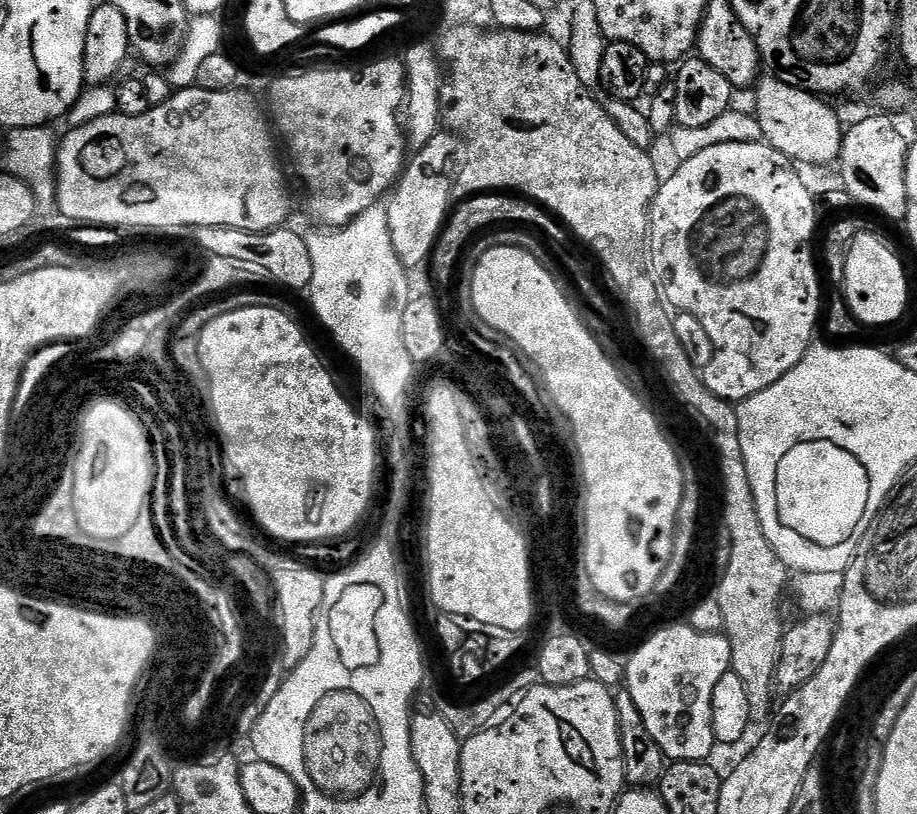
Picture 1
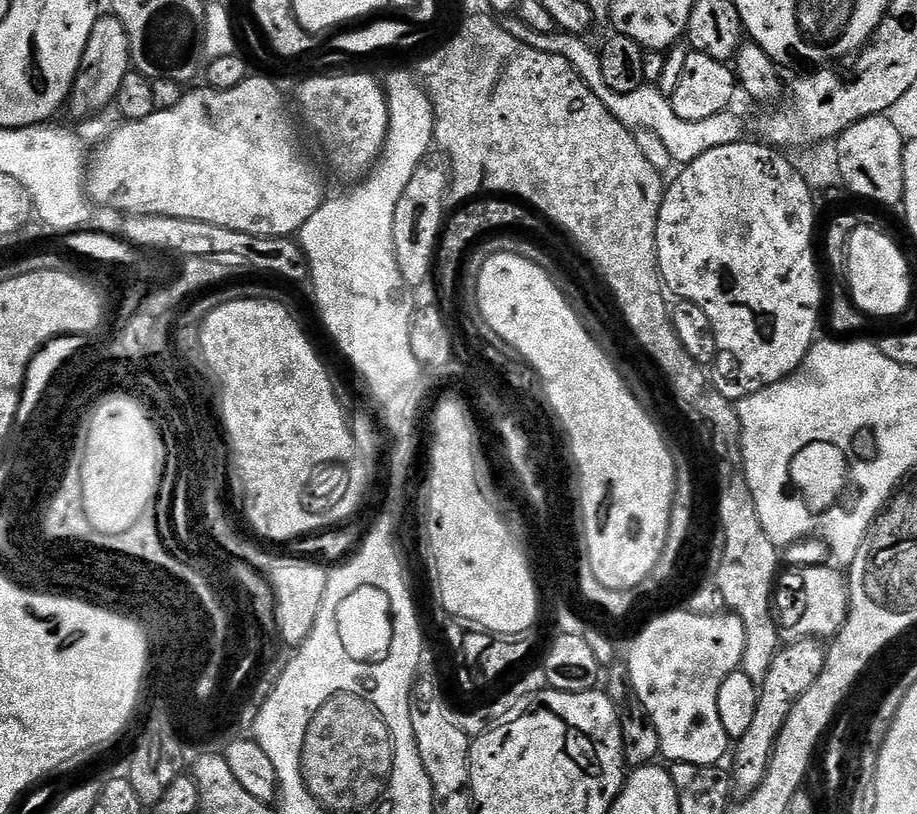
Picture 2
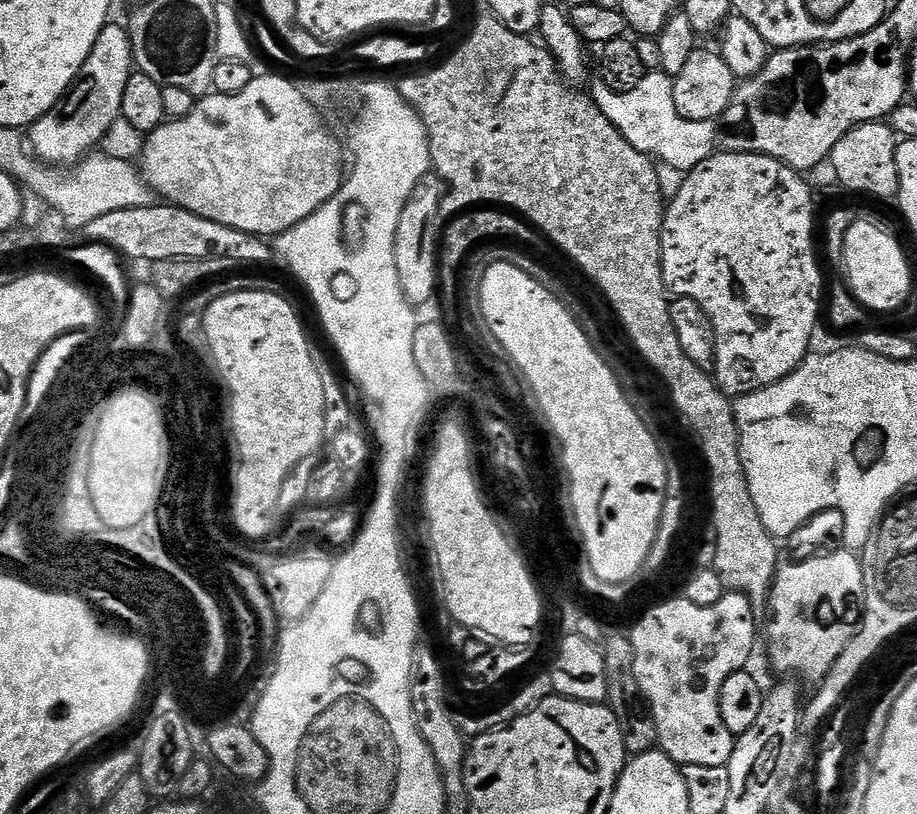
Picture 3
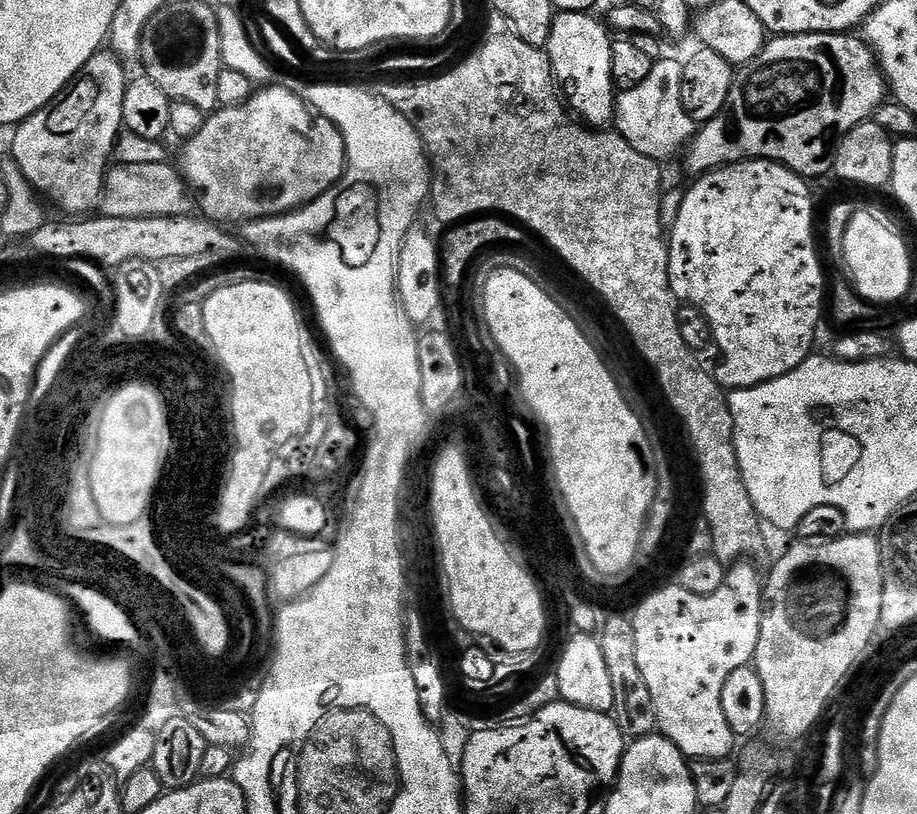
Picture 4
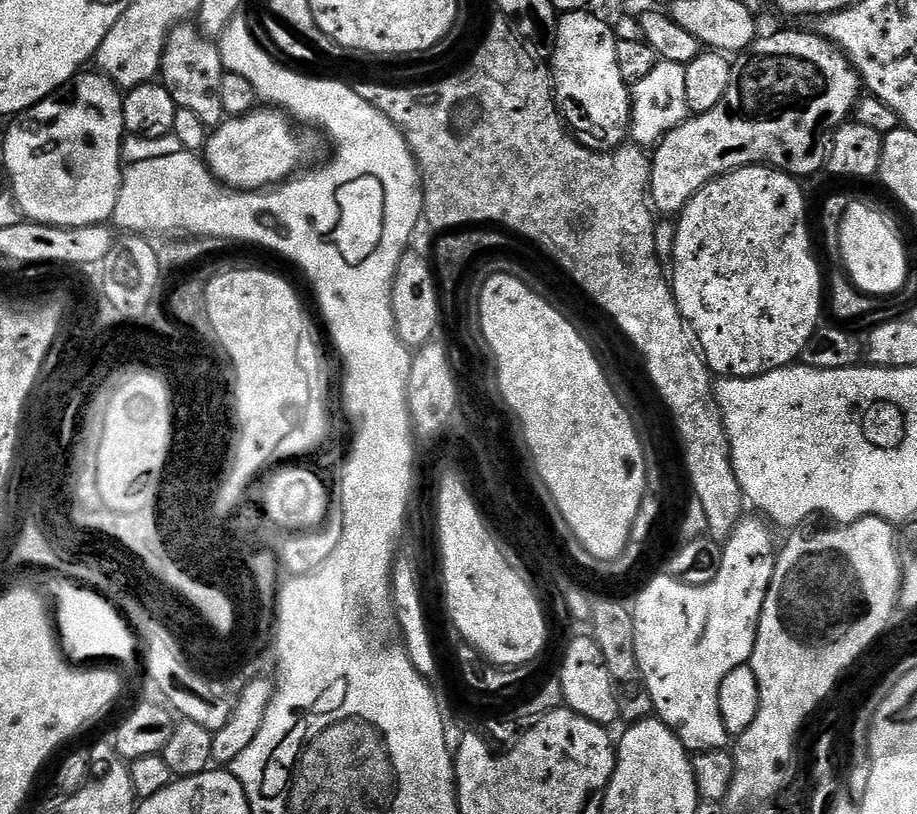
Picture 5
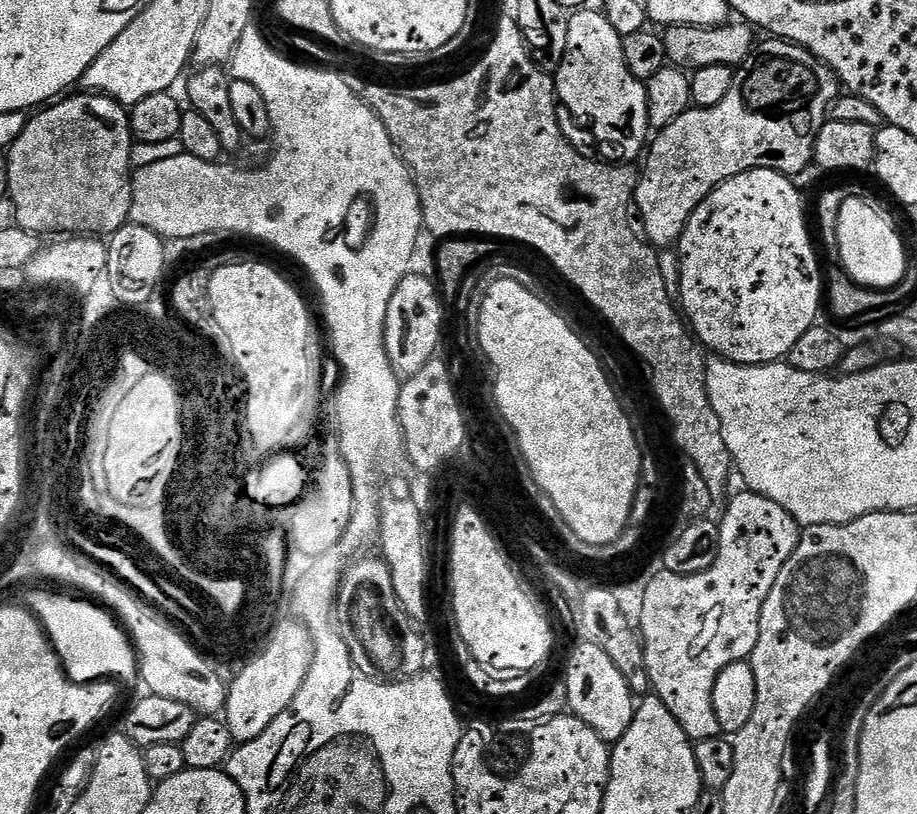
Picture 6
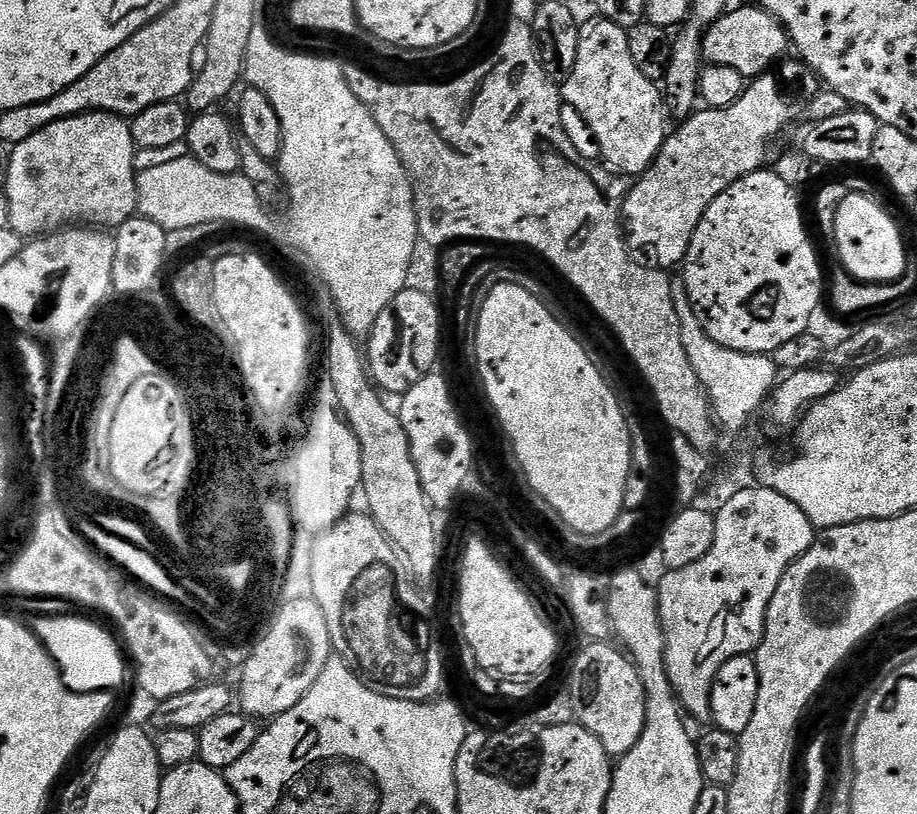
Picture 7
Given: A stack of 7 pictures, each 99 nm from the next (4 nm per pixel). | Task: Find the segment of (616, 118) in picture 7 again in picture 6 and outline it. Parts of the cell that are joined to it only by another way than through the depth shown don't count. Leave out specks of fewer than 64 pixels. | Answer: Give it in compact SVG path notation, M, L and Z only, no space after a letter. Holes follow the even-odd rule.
M576 10L568 17L566 54L562 58L559 70L554 74L555 98L562 105L563 111L565 108L582 127L592 131L592 136L598 143L609 144L612 147L613 161L636 162L632 160L641 159L650 140L648 90L645 81L634 78L634 74L630 74L630 66L626 66L624 37L618 34L618 30L614 30L614 26L610 26L603 11L588 11Z

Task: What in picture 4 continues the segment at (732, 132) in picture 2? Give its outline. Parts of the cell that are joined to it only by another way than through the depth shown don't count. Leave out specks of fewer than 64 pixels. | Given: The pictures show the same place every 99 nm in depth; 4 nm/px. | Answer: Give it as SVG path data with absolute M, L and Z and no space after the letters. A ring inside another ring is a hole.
M661 58L652 65L650 78L634 90L620 92L616 98L615 131L620 133L638 154L657 162L665 162L671 156L679 157L691 144L698 125L686 114L682 106L679 87L674 86L674 68L668 58Z

